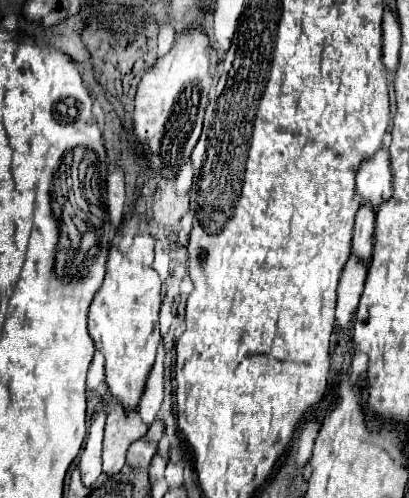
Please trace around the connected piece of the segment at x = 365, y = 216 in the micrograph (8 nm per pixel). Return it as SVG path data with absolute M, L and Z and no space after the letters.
M361 205L353 229L353 257L361 259L361 263L369 263L371 259L373 231L375 231L375 211L369 205Z

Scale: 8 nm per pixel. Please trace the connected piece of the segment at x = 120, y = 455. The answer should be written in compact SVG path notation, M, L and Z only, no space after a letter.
M111 405L107 411L105 439L103 439L103 473L115 475L125 465L125 453L131 443L147 433L147 425L139 413L125 415L121 405Z

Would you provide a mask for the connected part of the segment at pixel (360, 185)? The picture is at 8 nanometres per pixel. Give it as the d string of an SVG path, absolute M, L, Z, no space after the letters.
M379 149L369 161L365 161L357 173L357 193L363 203L377 209L391 195L391 169L389 153Z

